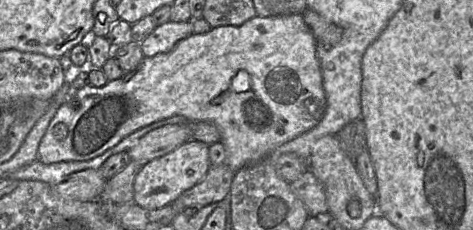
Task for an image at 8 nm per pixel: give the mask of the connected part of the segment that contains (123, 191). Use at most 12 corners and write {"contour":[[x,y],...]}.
{"contour":[[130,161],[107,180],[100,200],[132,203],[143,165]]}

